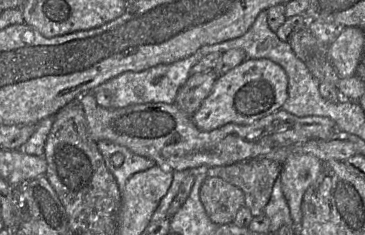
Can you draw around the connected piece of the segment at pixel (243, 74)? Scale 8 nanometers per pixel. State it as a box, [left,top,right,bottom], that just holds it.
[192,59,288,131]

